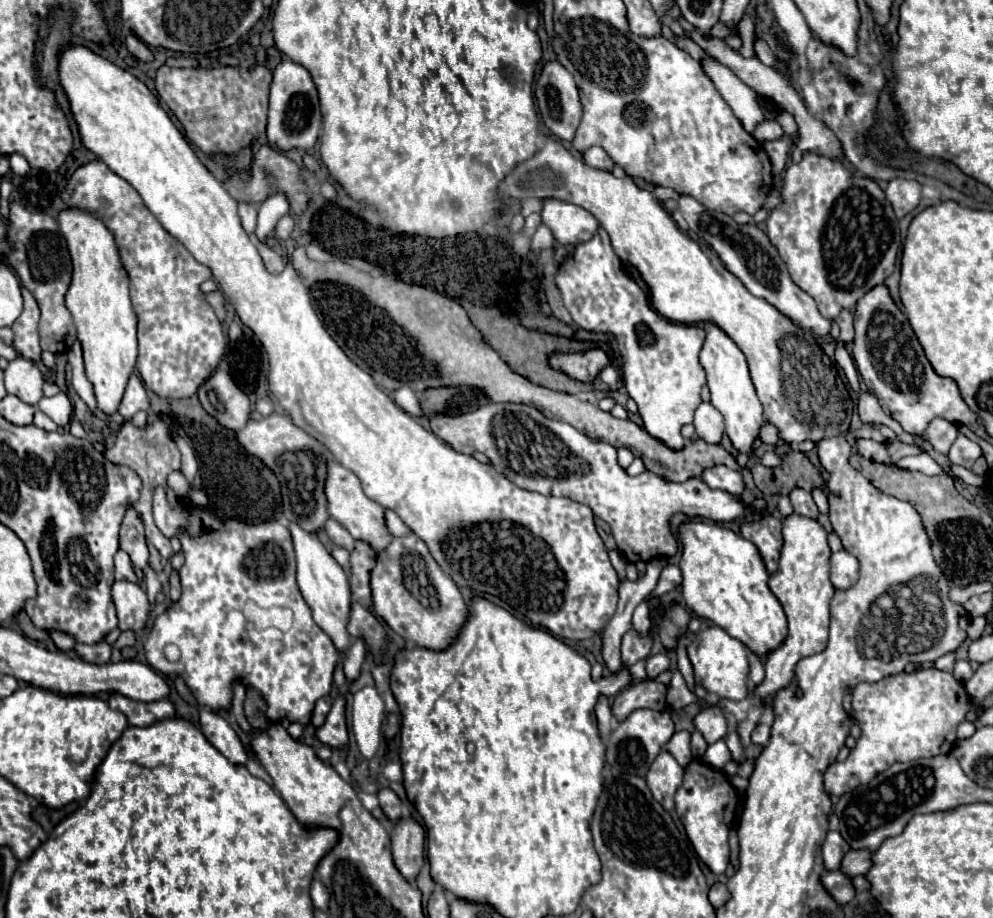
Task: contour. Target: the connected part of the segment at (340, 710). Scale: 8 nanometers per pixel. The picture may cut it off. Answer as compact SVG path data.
M336 697L334 705L326 717L326 723L316 731L318 739L324 745L330 745L334 749L346 749L348 747L348 729L346 729L346 717L344 717L344 697Z

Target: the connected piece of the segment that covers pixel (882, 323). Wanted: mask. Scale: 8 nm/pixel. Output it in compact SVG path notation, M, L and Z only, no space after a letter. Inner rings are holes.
M884 285L874 287L856 303L854 315L854 363L868 391L880 401L882 409L896 419L904 431L924 437L932 419L942 417L954 425L974 425L976 413L966 405L954 379L940 377L924 355L906 315L894 305Z

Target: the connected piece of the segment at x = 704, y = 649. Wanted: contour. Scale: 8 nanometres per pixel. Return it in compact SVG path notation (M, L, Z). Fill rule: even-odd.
M712 625L705 627L695 634L695 638L688 645L688 659L694 667L694 679L706 691L716 693L720 699L746 699L748 695L748 651L746 645L728 635L722 627Z

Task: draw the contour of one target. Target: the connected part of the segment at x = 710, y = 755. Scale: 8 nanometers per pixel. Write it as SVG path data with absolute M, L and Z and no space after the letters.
M720 739L716 743L712 743L704 755L704 763L714 767L714 769L722 769L728 761L730 761L730 751L726 747L726 739Z

